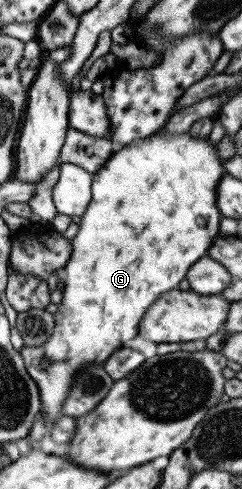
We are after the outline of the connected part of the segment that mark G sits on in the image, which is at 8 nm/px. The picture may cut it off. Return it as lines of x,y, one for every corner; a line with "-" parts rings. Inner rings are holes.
188,132
182,134
150,134
148,137
139,141
128,144
127,147
121,148
119,151
111,152
110,156
100,169
93,173
91,179
91,200
90,204
84,210
84,214
80,217
79,231
77,235
70,240
72,249
70,258
66,261
64,270
64,280
61,283
60,290
62,293
61,302
56,305
58,309
52,314
54,327
50,333
46,344
39,347
23,346
18,352
22,358
24,367
28,375
38,388
38,397
40,401
40,414
46,418
47,427
52,426
52,422
60,417
60,404
70,390
72,378
78,370
86,364
103,365
104,360
108,358
116,349
122,347
126,340
130,340
137,335
138,329
136,325
140,322
140,317
146,311
146,308
160,296
160,294
177,288
178,283
185,278
185,274
191,265
198,261
199,257
206,254
214,239
219,235
220,213
216,206
216,185
220,181
220,177
225,174
223,162
216,155
216,146
208,142
208,137
192,138

